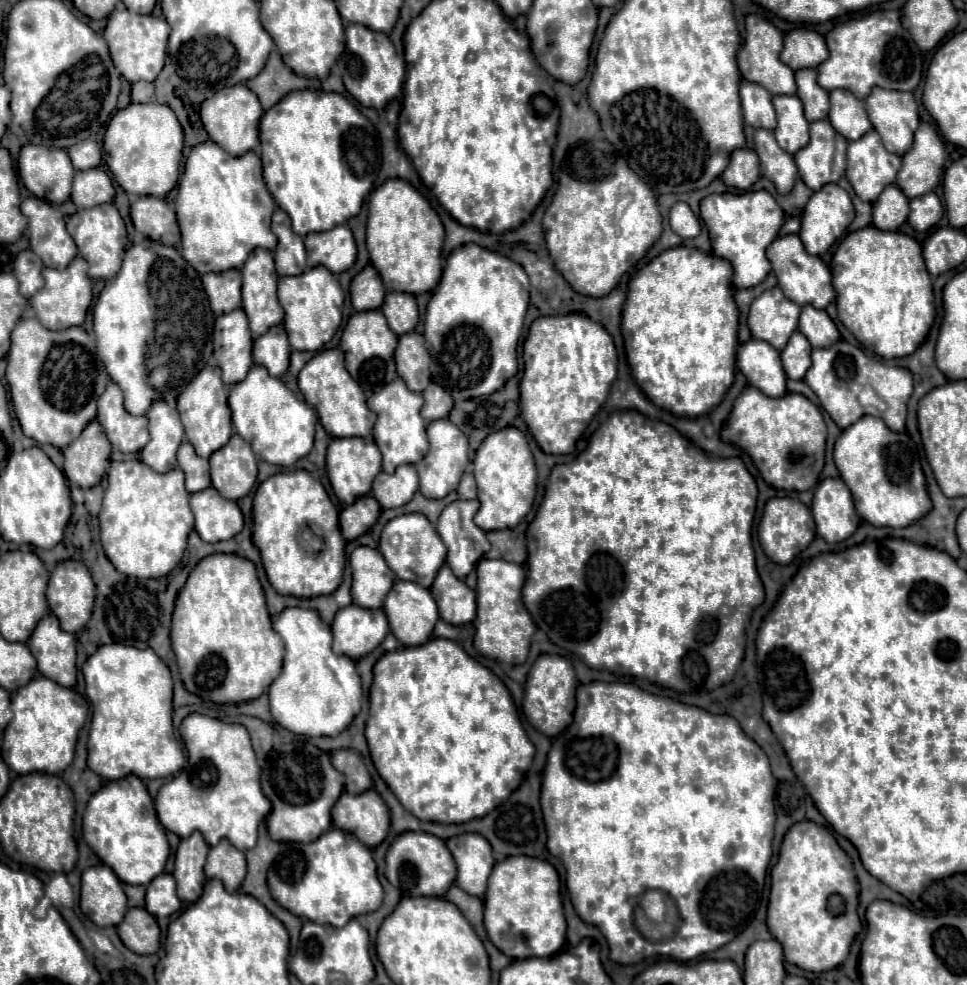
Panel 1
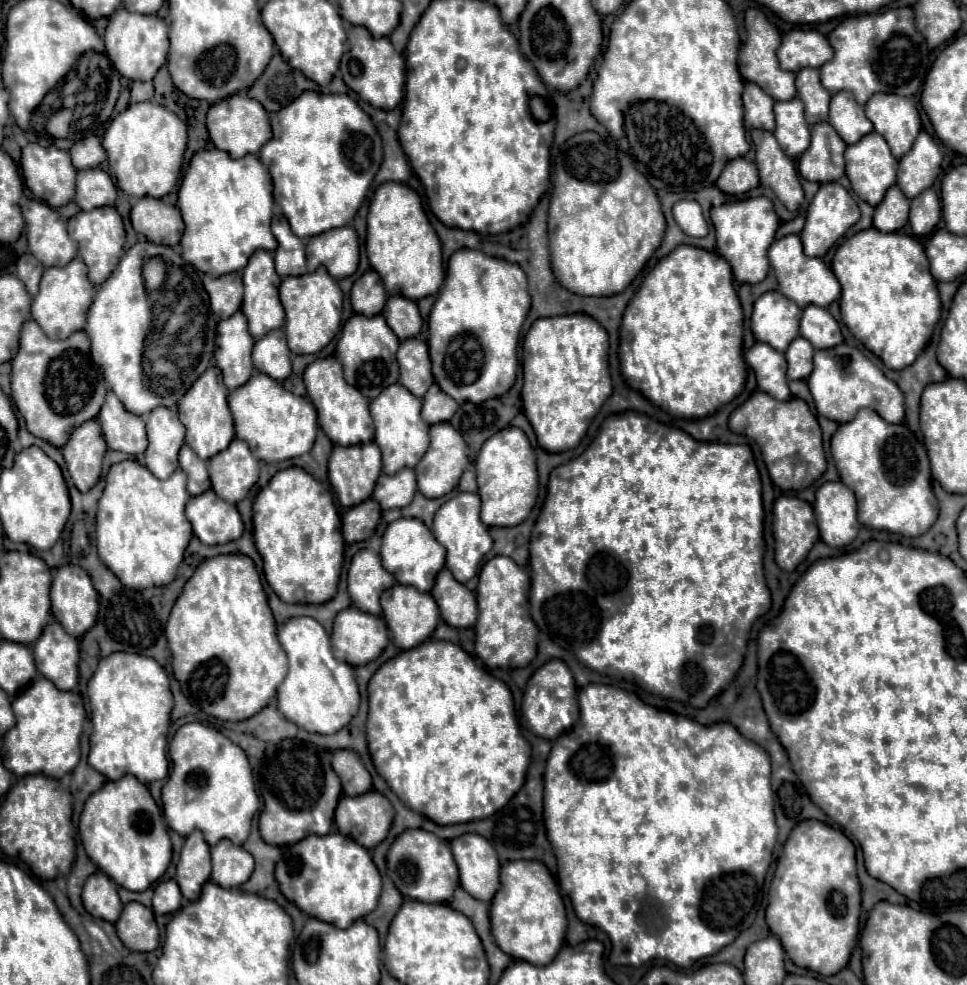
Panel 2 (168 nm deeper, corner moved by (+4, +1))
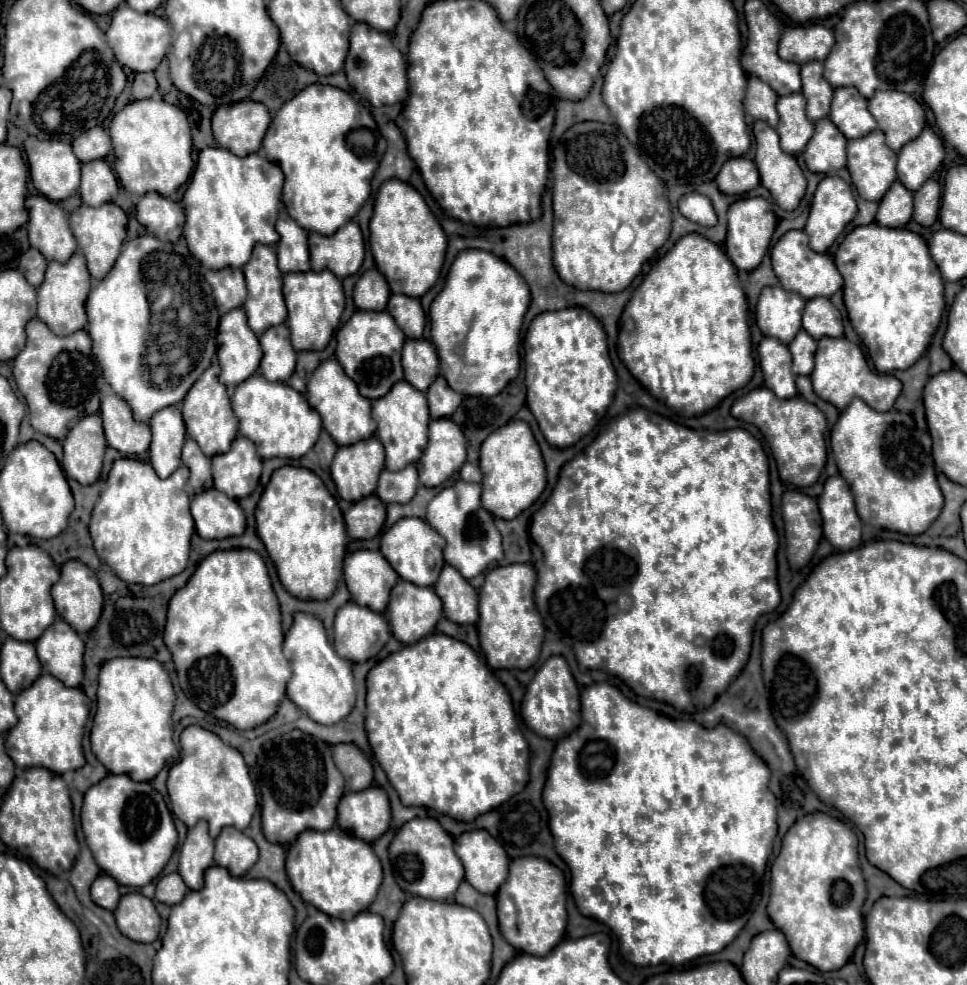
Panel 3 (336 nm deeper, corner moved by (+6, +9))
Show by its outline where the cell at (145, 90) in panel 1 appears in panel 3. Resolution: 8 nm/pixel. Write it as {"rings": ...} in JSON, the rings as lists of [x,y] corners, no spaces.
{"rings":[[[153,72],[135,74],[135,80],[133,80],[133,98],[135,100],[143,100],[143,98],[151,98],[155,94],[157,94],[157,80],[155,80]]]}

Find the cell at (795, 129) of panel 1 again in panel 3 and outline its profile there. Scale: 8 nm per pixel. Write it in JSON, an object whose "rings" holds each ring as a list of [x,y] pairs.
{"rings":[[[801,92],[781,96],[777,100],[779,124],[777,132],[781,138],[781,148],[787,154],[801,154],[813,136],[813,122],[805,114],[805,100]]]}

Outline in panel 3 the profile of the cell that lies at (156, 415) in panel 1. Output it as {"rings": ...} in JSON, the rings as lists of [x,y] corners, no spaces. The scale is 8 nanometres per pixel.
{"rings":[[[167,406],[151,418],[153,440],[149,446],[149,462],[155,472],[167,478],[181,464],[181,448],[185,442],[185,424],[177,406]]]}

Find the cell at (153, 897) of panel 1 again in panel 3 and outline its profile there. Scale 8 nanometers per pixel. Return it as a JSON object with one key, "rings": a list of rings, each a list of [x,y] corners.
{"rings":[[[177,872],[173,874],[167,874],[163,876],[159,882],[157,882],[157,892],[155,892],[155,898],[163,904],[169,904],[169,906],[175,906],[183,900],[183,896],[187,894],[187,886],[183,884],[181,876]]]}

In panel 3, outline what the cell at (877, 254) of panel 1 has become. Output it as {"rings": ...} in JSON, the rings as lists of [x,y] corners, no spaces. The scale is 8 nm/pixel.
{"rings":[[[877,222],[867,226],[853,228],[845,240],[839,244],[835,252],[835,266],[839,268],[845,286],[843,286],[843,302],[849,314],[849,320],[855,332],[861,336],[867,346],[871,360],[879,372],[905,370],[917,362],[917,358],[927,350],[933,332],[941,322],[941,314],[945,308],[943,298],[943,278],[931,260],[927,250],[927,242],[905,228],[885,228]]]}

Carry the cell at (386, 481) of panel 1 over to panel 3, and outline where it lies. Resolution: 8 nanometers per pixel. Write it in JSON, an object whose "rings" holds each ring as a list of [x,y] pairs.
{"rings":[[[409,464],[407,468],[399,470],[399,472],[391,472],[391,470],[383,470],[379,476],[379,484],[375,494],[385,502],[409,502],[415,494],[419,486],[419,478],[417,478],[417,470],[413,464]]]}

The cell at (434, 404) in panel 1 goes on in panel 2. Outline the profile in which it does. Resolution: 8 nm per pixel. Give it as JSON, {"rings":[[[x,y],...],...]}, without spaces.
{"rings":[[[433,384],[429,388],[429,392],[423,396],[423,410],[421,416],[427,424],[439,424],[439,422],[447,422],[451,420],[451,416],[457,412],[459,404],[447,396],[439,384]]]}

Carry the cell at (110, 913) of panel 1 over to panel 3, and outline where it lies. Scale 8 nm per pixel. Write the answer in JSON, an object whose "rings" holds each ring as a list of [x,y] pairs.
{"rings":[[[99,874],[95,878],[95,882],[91,884],[91,900],[105,908],[105,910],[115,910],[119,904],[119,884],[115,880],[111,880],[111,876],[107,874]]]}

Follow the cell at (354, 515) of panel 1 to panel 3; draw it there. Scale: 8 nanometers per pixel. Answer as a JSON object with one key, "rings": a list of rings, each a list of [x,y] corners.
{"rings":[[[371,494],[355,502],[343,516],[345,516],[347,534],[351,538],[369,540],[375,538],[385,524],[385,506],[375,494]]]}

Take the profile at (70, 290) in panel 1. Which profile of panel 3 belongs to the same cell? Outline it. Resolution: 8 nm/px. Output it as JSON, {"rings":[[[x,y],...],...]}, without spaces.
{"rings":[[[75,252],[75,256],[71,256],[71,260],[67,262],[49,262],[47,276],[43,284],[37,288],[37,316],[57,336],[67,336],[71,332],[77,332],[87,326],[85,298],[89,290],[91,290],[91,276],[87,272],[85,256],[81,252]]]}

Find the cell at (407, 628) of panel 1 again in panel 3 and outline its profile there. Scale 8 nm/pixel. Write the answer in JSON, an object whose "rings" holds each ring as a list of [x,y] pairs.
{"rings":[[[405,580],[391,590],[387,618],[393,636],[403,644],[415,644],[435,630],[441,618],[441,600],[433,588],[413,586]]]}

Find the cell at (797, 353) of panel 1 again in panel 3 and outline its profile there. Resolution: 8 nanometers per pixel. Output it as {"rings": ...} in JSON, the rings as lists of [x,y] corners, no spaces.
{"rings":[[[799,330],[795,340],[789,344],[795,374],[809,374],[813,370],[813,366],[815,366],[815,348],[817,348],[817,342],[807,332]]]}

